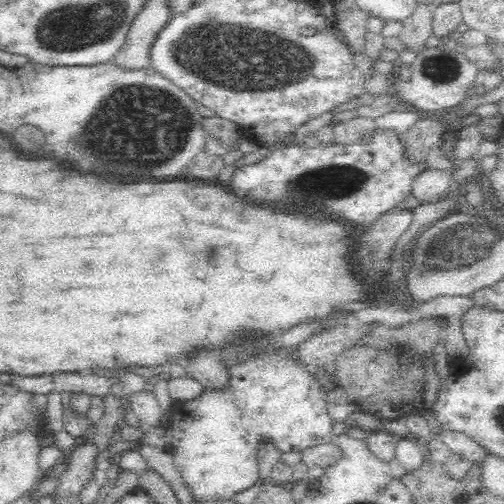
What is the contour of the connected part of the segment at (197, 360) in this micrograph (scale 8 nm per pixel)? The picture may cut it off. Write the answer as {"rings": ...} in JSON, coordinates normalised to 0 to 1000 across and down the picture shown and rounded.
{"rings":[[[393,700],[381,714],[367,716],[367,742],[387,750],[413,776],[450,776],[458,742],[437,720],[442,702]]]}

